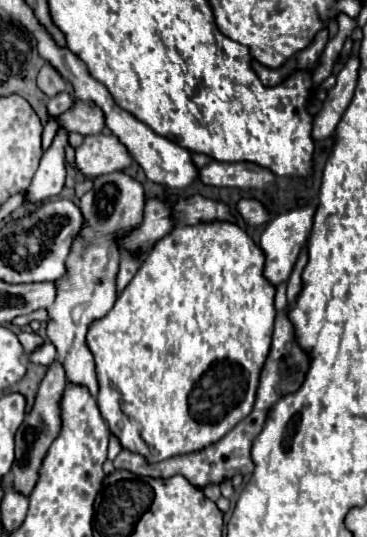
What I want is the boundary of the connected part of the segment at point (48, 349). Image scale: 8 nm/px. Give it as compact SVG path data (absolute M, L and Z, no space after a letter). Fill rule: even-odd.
M47 340L47 342L43 342L37 350L33 350L31 354L27 354L27 358L31 360L31 362L35 362L35 364L51 364L53 362L53 358L55 358L55 346Z

